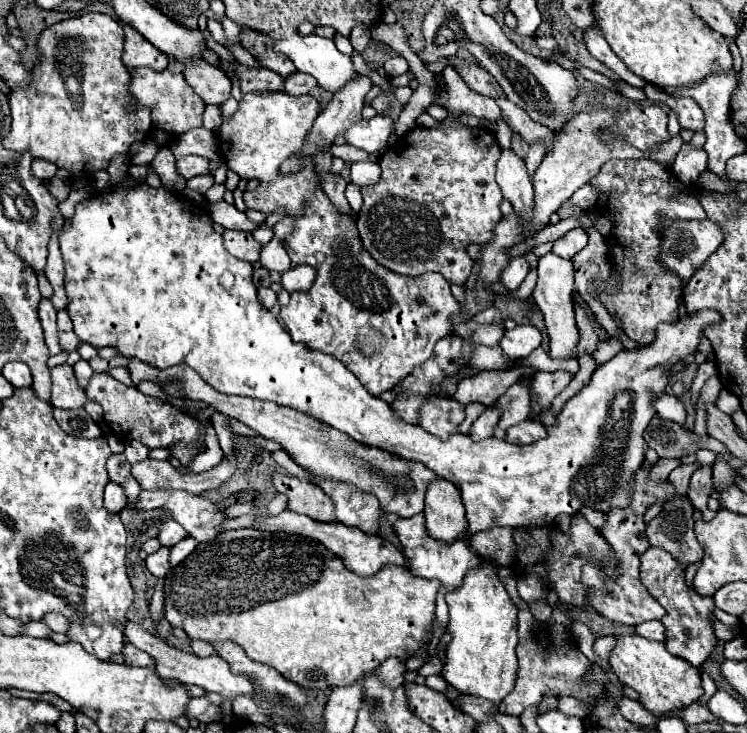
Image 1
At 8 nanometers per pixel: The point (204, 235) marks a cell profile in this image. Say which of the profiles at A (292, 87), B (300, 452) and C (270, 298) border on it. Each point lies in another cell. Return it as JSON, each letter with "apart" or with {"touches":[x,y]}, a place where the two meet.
{"A":"apart","B":{"touches":[264,400]},"C":{"touches":[260,301]}}

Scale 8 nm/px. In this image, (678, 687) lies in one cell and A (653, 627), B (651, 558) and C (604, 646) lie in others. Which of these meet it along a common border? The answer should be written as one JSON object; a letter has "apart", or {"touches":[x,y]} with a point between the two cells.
{"A":{"touches":[648,639]},"B":{"touches":[679,656]},"C":{"touches":[612,649]}}

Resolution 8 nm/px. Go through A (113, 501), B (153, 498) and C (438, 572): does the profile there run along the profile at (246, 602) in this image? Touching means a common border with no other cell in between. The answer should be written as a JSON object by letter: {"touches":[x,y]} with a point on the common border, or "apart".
{"A":"apart","B":{"touches":[210,540]},"C":{"touches":[427,579]}}

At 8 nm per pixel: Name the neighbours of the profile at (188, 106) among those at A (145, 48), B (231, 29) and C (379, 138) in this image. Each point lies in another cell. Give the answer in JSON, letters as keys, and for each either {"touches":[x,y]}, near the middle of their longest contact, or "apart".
{"A":{"touches":[151,68]},"B":"apart","C":"apart"}

